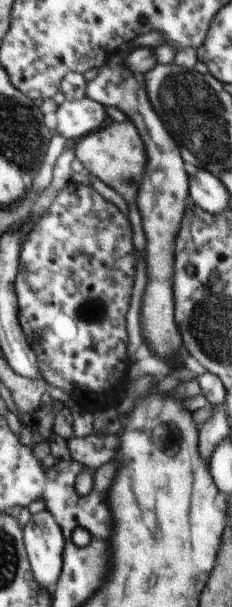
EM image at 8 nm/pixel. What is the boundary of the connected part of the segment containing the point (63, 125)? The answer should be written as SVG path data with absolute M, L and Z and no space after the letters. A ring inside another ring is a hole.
M87 97L77 101L66 100L50 119L54 123L53 129L71 144L101 129L109 121L105 108L102 103Z

